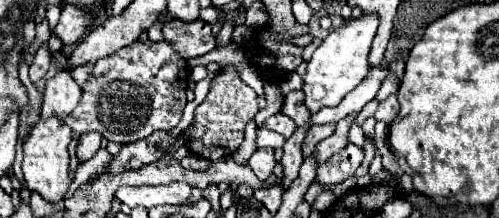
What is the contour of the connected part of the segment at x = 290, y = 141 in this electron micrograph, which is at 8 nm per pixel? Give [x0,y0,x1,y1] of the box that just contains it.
[281,126,309,190]

